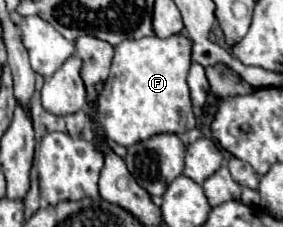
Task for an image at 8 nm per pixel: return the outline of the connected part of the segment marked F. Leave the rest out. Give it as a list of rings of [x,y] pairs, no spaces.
[[[173,35],[167,39],[143,37],[139,41],[123,41],[115,47],[111,75],[99,97],[99,123],[107,139],[131,147],[159,133],[179,135],[183,131],[181,113],[187,115],[187,123],[193,123],[193,105],[187,87],[191,45],[189,37]]]

